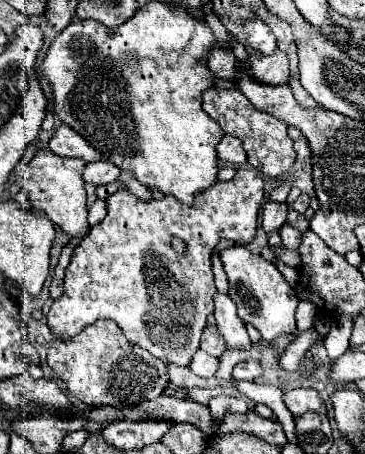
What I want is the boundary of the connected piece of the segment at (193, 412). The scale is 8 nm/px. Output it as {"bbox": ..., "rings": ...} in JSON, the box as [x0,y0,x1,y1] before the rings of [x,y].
{"bbox":[88,397,214,435],"rings":[[[158,397],[154,401],[142,401],[140,405],[136,405],[134,409],[124,407],[124,409],[114,409],[114,407],[94,407],[88,413],[90,419],[96,421],[116,421],[116,419],[158,419],[158,417],[166,417],[166,419],[174,419],[176,423],[192,423],[198,425],[198,429],[202,429],[206,435],[214,433],[212,421],[210,421],[210,411],[206,409],[206,405],[200,405],[196,401],[184,401],[184,399],[176,399],[176,397]]]}

